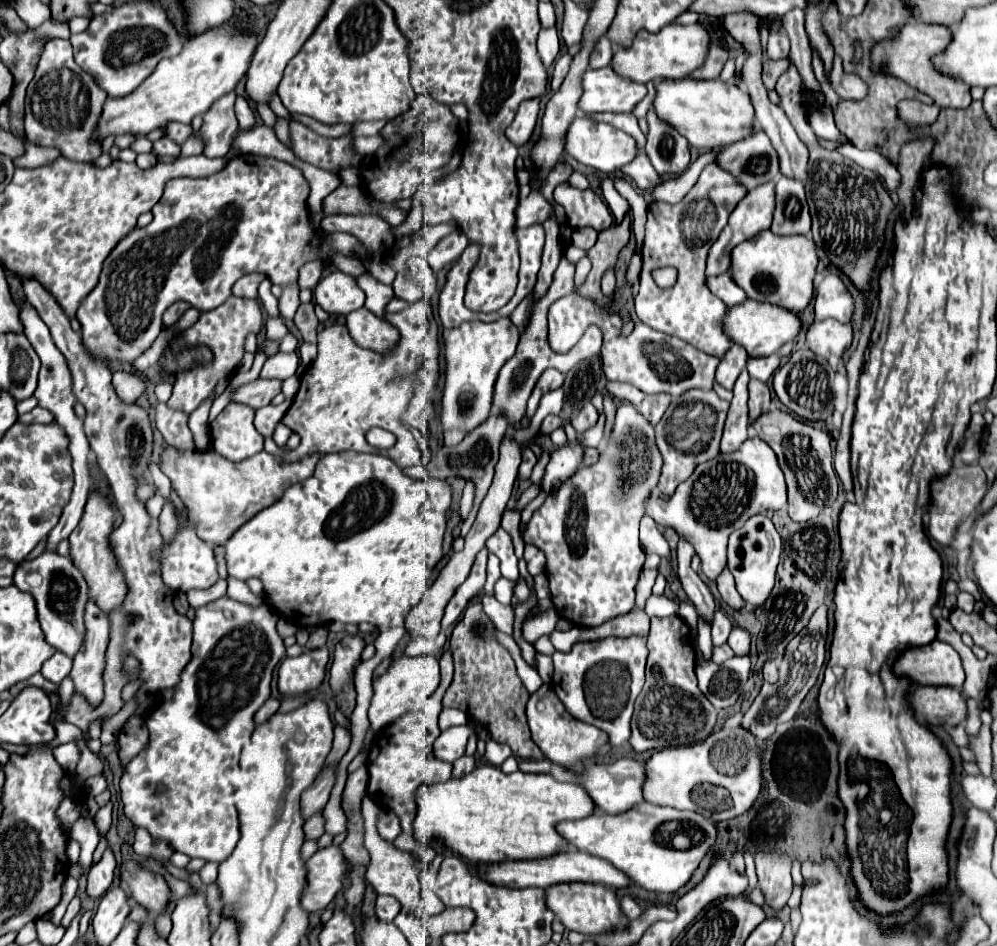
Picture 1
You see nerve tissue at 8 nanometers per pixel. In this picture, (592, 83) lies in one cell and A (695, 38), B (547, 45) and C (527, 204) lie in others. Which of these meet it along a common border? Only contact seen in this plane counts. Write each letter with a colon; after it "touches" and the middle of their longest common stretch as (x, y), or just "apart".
A: touches (625, 77)
B: apart
C: apart

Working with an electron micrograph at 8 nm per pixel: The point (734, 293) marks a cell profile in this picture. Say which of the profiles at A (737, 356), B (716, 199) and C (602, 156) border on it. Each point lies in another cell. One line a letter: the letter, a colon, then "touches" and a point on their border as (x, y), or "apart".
A: apart
B: touches (714, 294)
C: apart

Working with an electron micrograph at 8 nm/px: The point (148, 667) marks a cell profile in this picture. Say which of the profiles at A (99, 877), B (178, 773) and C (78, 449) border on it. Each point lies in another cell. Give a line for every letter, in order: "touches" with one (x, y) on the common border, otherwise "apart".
A: apart
B: touches (190, 655)
C: touches (55, 345)

